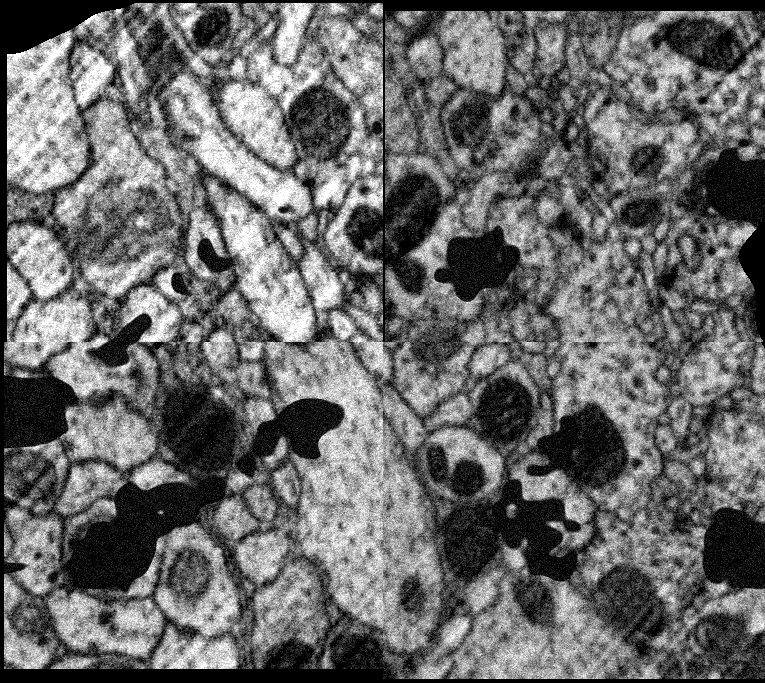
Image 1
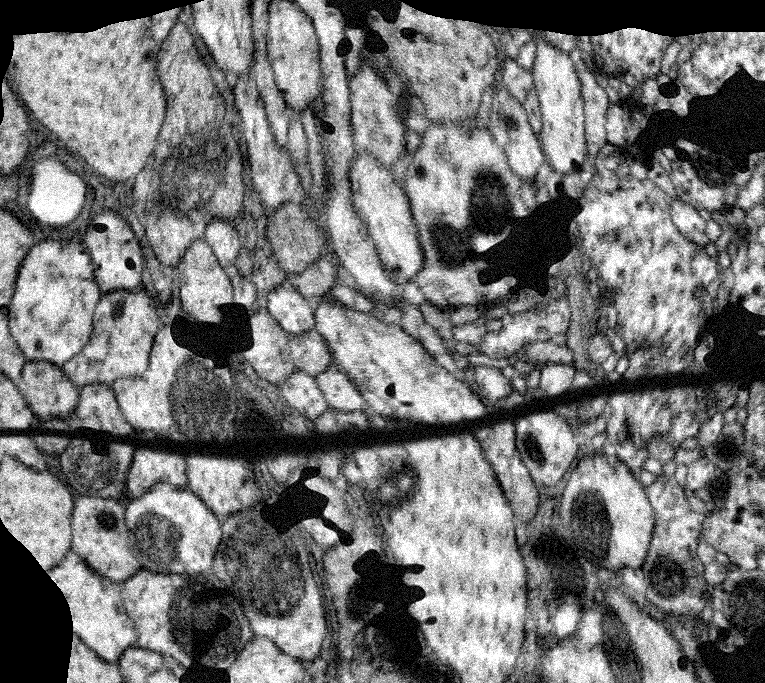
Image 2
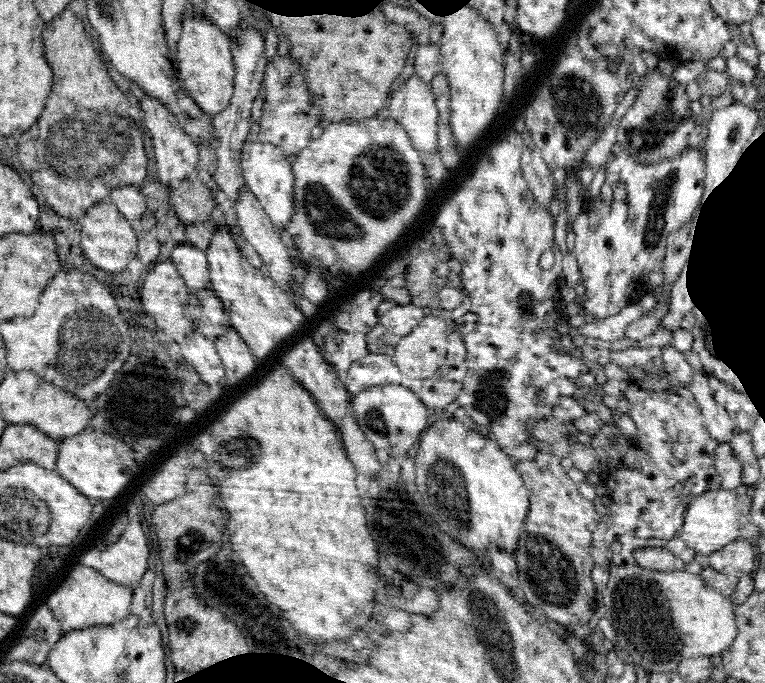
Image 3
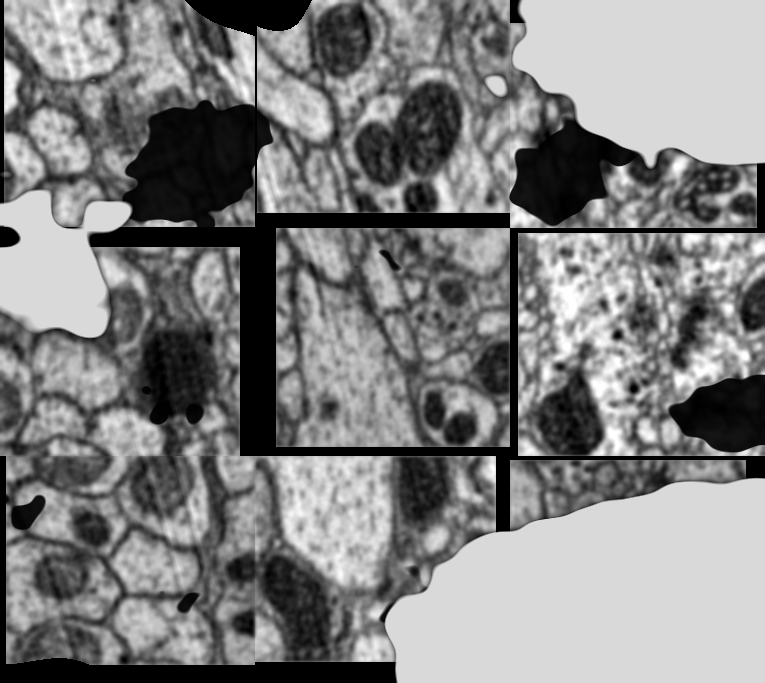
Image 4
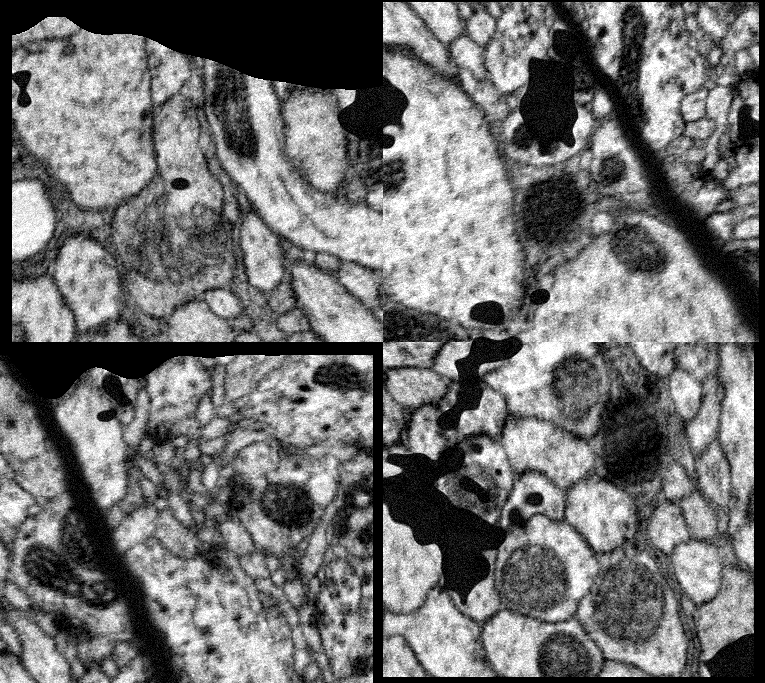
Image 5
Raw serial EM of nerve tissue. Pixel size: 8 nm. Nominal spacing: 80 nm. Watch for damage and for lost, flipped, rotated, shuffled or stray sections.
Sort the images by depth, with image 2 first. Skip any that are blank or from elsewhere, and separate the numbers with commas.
2, 3, 5, 4, 1

